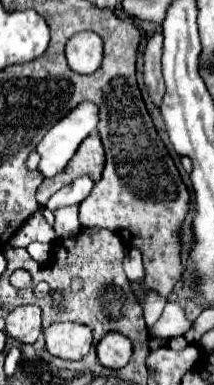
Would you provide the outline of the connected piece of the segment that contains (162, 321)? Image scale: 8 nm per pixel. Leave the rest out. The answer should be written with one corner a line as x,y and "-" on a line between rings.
167,302
165,310
161,314
161,318
157,320
155,326
149,328
149,336
161,336
161,338
173,338
173,336
181,336
191,328
193,322
189,322
185,318
185,312
179,304
175,302

